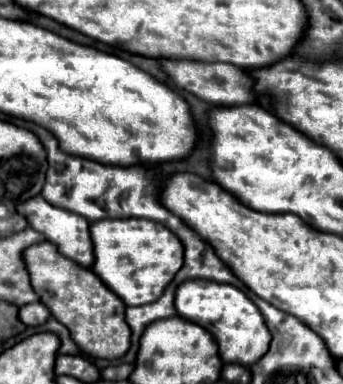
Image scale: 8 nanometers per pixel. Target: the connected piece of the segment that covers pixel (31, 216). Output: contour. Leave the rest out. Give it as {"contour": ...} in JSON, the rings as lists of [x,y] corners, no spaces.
{"contour":[[[34,196],[34,198],[26,200],[24,204],[18,206],[18,212],[28,218],[28,224],[34,230],[40,230],[46,236],[46,240],[54,242],[64,256],[78,262],[80,266],[86,266],[86,268],[92,266],[94,250],[90,246],[90,222],[86,218],[82,218],[82,216],[70,212],[70,210],[58,208],[58,206],[50,204],[50,202],[46,202],[42,196]]]}

